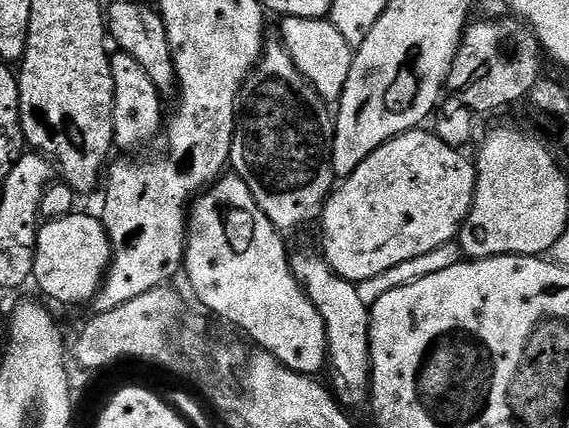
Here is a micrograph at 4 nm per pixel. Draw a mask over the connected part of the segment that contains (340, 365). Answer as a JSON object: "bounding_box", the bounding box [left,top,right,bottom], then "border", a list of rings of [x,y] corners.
{"bounding_box":[290,253,372,408],"border":[[[323,253],[296,254],[290,258],[292,271],[309,300],[318,308],[318,316],[322,316],[322,324],[326,328],[328,341],[328,365],[332,370],[331,389],[341,406],[351,408],[369,401],[372,385],[372,357],[370,356],[370,307],[362,304],[356,291],[357,283],[347,282],[330,268]]]}

